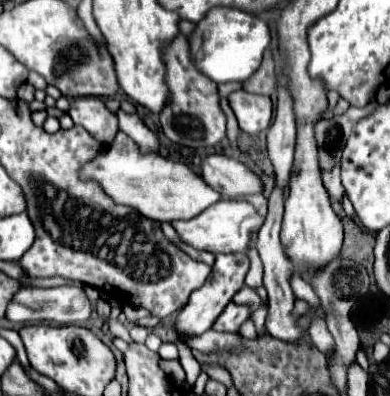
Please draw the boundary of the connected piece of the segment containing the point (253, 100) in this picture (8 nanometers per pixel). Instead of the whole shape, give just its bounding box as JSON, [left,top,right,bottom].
[229,91,273,135]

